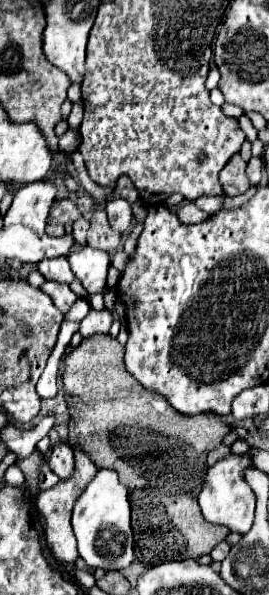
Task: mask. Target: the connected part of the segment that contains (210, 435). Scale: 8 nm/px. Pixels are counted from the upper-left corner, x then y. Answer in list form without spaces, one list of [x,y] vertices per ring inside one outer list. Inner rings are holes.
[[[95,335],[81,341],[77,349],[63,357],[65,373],[63,387],[69,403],[69,445],[83,447],[95,465],[113,467],[119,473],[121,483],[129,487],[129,501],[133,511],[133,531],[135,531],[135,555],[147,565],[155,567],[173,559],[197,559],[209,555],[213,547],[229,535],[227,527],[213,525],[203,519],[197,505],[197,491],[203,485],[207,473],[205,457],[213,447],[219,447],[223,437],[233,429],[215,413],[201,413],[195,417],[183,417],[175,413],[171,405],[157,393],[147,393],[123,365],[123,345],[111,335]]]

